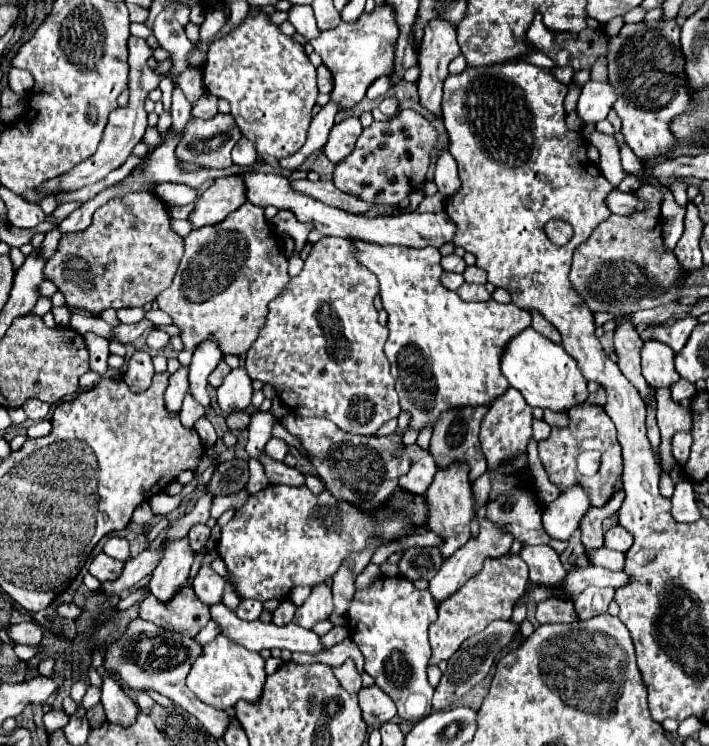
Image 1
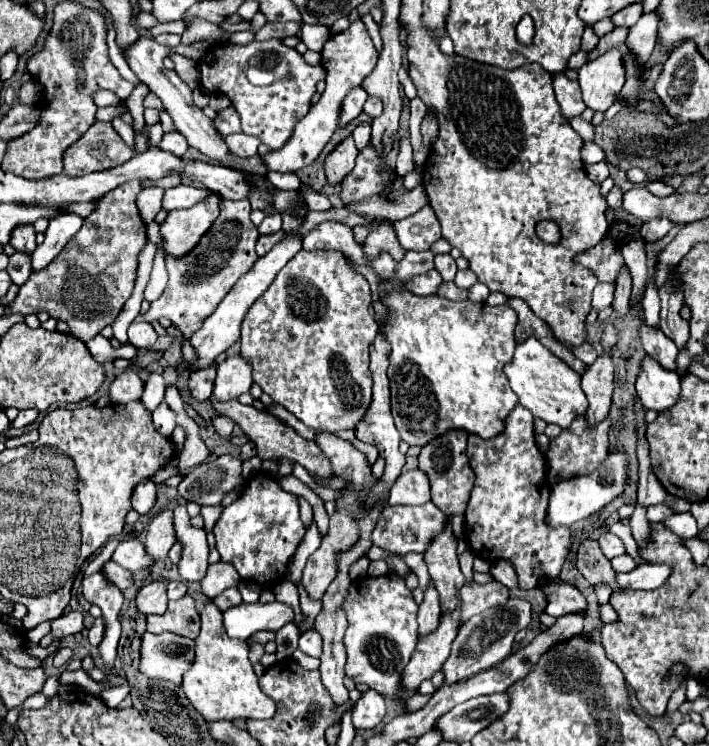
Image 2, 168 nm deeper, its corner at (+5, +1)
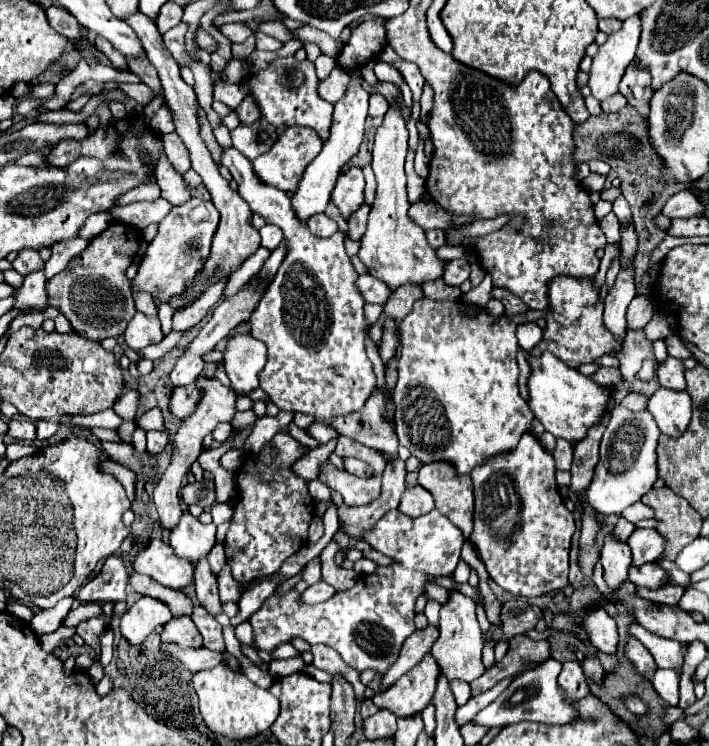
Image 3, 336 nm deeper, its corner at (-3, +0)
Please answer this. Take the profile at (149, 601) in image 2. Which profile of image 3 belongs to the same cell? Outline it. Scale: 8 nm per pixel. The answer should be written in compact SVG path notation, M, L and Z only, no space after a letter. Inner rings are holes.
M141 597L127 613L123 613L121 635L129 641L129 645L141 645L151 631L165 625L169 619L171 613L165 603L151 597Z

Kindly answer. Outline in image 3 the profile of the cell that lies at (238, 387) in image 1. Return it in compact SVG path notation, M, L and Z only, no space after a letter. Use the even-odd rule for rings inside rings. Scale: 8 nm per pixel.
M249 333L233 335L223 351L225 371L231 387L239 393L249 393L259 387L259 371L267 361L267 347Z

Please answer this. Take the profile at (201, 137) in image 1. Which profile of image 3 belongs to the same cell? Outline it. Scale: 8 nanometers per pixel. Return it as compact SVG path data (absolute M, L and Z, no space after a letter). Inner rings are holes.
M247 95L243 99L243 103L237 107L235 113L239 115L241 123L253 123L255 119L261 117L261 111L259 111L259 107L257 107L257 103L255 103L255 99L251 95Z

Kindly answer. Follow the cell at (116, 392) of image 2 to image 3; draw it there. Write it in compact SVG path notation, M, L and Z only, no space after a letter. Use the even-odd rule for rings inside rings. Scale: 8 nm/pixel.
M127 391L113 407L113 411L123 419L123 421L133 421L135 411L137 411L137 391Z

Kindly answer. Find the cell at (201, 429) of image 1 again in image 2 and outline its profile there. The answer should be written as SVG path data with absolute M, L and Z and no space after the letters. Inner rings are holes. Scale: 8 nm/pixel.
M165 400L153 410L153 424L161 434L171 436L171 432L175 428L175 412L167 406Z

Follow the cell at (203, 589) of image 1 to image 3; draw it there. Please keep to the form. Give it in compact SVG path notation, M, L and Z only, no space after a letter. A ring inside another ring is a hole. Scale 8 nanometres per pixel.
M185 511L181 521L171 529L169 543L179 557L185 557L191 563L195 563L195 559L207 557L209 551L213 549L215 531L217 531L215 523L203 525L199 523L197 517Z

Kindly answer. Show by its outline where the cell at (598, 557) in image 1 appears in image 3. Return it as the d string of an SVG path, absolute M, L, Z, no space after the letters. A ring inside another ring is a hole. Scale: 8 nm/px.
M645 563L641 567L631 567L631 583L643 585L649 589L659 589L663 581L669 581L669 573L659 563Z

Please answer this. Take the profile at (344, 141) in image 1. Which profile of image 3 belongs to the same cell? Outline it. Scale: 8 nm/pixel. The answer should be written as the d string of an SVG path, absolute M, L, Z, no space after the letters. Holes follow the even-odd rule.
M353 167L337 179L337 185L331 193L331 201L337 205L343 219L351 219L351 215L363 205L363 187L365 179L361 169Z

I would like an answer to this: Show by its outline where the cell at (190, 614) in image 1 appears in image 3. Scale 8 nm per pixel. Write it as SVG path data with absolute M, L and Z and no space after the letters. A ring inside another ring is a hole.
M179 617L179 619L171 619L161 633L161 641L163 643L175 643L179 647L185 649L195 649L201 647L201 635L195 627L195 623L191 621L191 617Z

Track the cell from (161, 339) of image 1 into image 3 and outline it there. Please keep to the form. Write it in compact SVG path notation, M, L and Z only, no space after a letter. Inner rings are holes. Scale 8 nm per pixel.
M139 313L129 321L125 329L125 343L133 351L141 351L151 343L159 343L163 339L159 319L157 317L147 317L145 313Z

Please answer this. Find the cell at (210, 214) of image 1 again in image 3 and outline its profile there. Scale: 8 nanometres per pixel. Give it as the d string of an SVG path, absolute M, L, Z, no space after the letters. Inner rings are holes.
M189 199L185 205L173 207L169 215L159 223L157 235L149 243L135 279L131 281L131 291L145 291L153 297L155 307L161 303L169 303L173 297L181 295L195 279L209 257L211 239L219 223L219 213L211 201Z

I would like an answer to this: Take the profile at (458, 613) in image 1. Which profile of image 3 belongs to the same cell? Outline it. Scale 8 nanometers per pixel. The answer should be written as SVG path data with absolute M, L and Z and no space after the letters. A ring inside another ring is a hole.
M427 655L385 693L375 695L373 703L379 709L391 711L395 717L413 717L429 705L435 693L437 675L439 665L433 661L431 655Z

